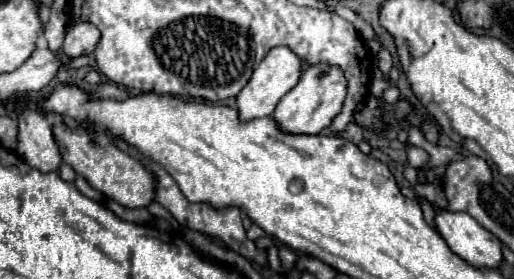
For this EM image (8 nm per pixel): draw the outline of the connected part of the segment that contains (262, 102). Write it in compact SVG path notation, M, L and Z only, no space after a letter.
M274 47L262 59L262 63L256 67L256 71L250 77L250 81L244 85L244 89L236 95L238 119L244 123L244 121L252 121L252 119L260 119L260 117L272 115L276 105L278 105L278 101L298 83L300 75L302 75L300 59L288 47Z

